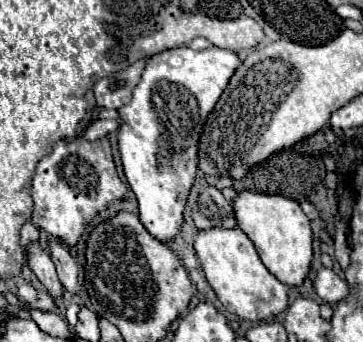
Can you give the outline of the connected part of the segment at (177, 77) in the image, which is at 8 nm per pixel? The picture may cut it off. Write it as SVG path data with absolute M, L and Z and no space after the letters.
M187 45L167 49L159 55L153 55L147 61L147 67L141 75L139 85L133 91L131 101L119 109L119 115L121 115L119 153L123 161L123 171L139 201L141 223L161 243L171 243L175 235L181 231L183 209L185 209L185 203L187 203L187 197L189 197L189 191L191 191L191 185L197 173L195 155L197 155L199 131L203 129L207 115L211 113L213 105L217 103L219 95L227 87L239 63L241 61L235 51L221 49L215 45L203 51L193 51Z

